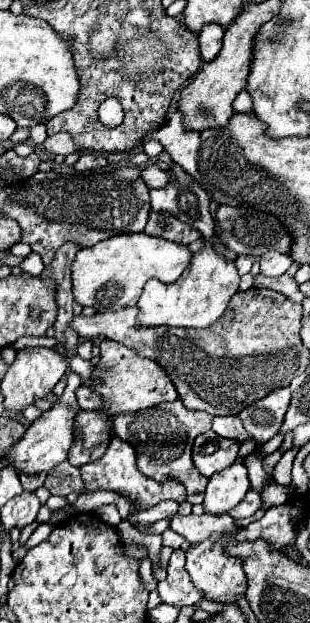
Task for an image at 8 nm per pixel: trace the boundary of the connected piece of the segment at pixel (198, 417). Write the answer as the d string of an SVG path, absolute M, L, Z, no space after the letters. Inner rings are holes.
M172 401L164 405L156 405L144 411L136 413L126 413L126 415L116 415L114 417L114 433L128 441L138 455L138 469L156 479L156 481L166 481L166 479L176 479L186 487L186 499L192 505L202 503L204 499L204 489L208 479L200 475L200 471L192 463L192 443L194 439L208 431L212 427L212 415L204 411L190 411L182 405L182 401Z

